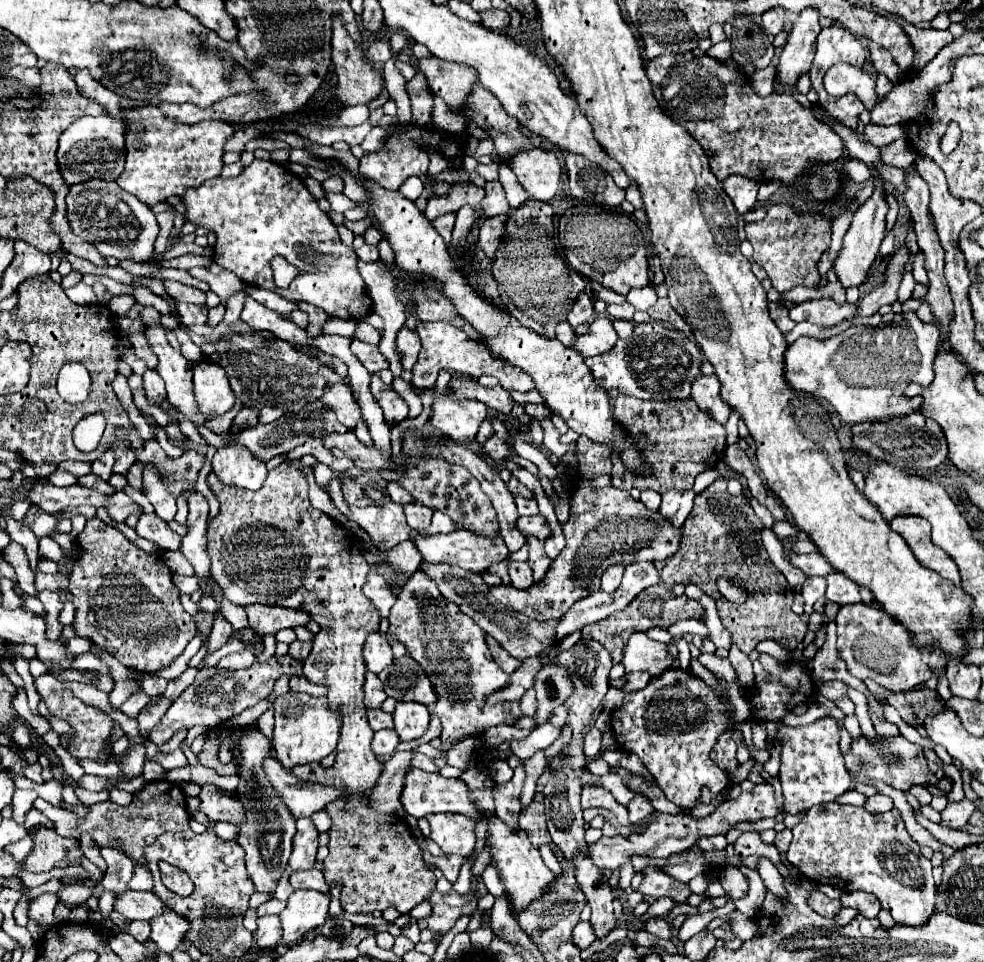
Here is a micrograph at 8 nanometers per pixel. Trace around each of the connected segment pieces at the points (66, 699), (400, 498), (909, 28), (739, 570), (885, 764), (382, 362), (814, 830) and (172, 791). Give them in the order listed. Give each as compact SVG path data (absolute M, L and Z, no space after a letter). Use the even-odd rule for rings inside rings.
M44 674L44 676L36 678L36 680L34 680L34 686L36 686L38 694L44 698L48 710L50 710L54 716L66 720L66 722L72 726L74 734L70 736L68 752L70 752L74 758L90 758L90 760L104 762L104 764L110 762L112 754L110 754L110 752L104 752L104 746L106 746L106 742L108 742L108 740L112 738L112 734L114 734L114 722L112 722L112 718L106 716L106 714L104 714L102 710L98 710L98 708L86 706L80 698L76 698L76 696L72 694L72 690L70 690L64 682L56 680L56 678L50 676L50 674Z
M396 482L388 484L388 494L390 494L392 502L396 502L396 504L408 504L408 502L412 502L412 498L408 498L408 492L402 486L396 486Z
M896 16L896 21L904 32L908 34L912 48L914 48L914 68L924 68L944 46L952 44L954 36L948 30L918 30L916 26L904 22L904 19Z
M718 478L708 486L708 490L696 494L694 508L684 522L684 542L662 568L661 579L667 588L672 589L677 584L696 584L712 596L718 604L722 624L732 634L732 642L744 654L750 654L762 640L774 640L792 652L808 632L808 614L798 616L792 612L794 590L784 574L770 562L760 538L762 528L764 524L754 514L748 500L744 496L732 496L726 490L726 480ZM718 576L740 576L740 582L748 586L748 600L742 606L732 606L732 602L722 600L716 590Z
M866 736L854 738L852 740L852 750L844 756L844 766L846 770L852 774L852 778L856 782L884 782L896 790L908 792L912 786L924 786L924 784L936 784L940 790L950 792L952 784L950 780L938 780L926 764L926 758L922 754L922 748L918 744L908 742L904 736L890 736L890 738L876 738L876 740L868 740Z
M354 338L354 342L350 344L350 350L356 354L356 358L364 364L364 368L368 368L370 374L380 372L384 368L390 368L390 362L382 356L382 352L378 350L378 346L370 346L358 338Z
M828 802L824 806L812 806L792 828L792 834L788 862L808 880L830 884L842 892L872 892L878 896L882 908L900 924L922 926L924 920L932 916L936 900L932 864L922 856L920 846L906 832L896 808L872 816L862 806Z
M158 780L158 782L148 782L144 786L144 790L140 790L138 794L134 794L134 800L130 806L118 806L114 802L100 802L100 804L92 804L88 806L88 814L86 816L76 816L70 810L62 810L58 806L48 804L42 798L34 800L34 808L38 808L42 814L46 814L50 818L50 822L56 826L58 834L64 836L74 836L80 838L80 834L88 832L98 846L108 846L108 848L120 848L124 852L130 852L134 856L134 860L144 862L142 850L146 846L150 846L152 842L156 842L156 838L164 832L182 832L188 830L188 820L190 814L186 810L186 798L184 792L178 788L178 784L168 782L168 780Z

